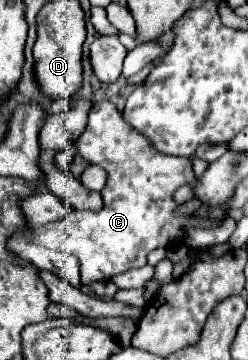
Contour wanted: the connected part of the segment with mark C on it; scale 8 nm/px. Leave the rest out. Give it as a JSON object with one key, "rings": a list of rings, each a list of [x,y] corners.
{"rings":[[[105,100],[91,106],[89,124],[77,138],[77,150],[89,164],[97,164],[107,172],[103,208],[99,212],[72,210],[64,220],[35,230],[35,236],[41,246],[67,250],[77,256],[83,284],[141,268],[151,250],[169,248],[175,242],[181,244],[191,228],[217,228],[221,224],[221,220],[181,214],[177,210],[179,204],[173,200],[175,190],[195,180],[191,160],[153,152],[143,136],[137,136],[129,124],[123,124],[123,116],[113,102]]]}

